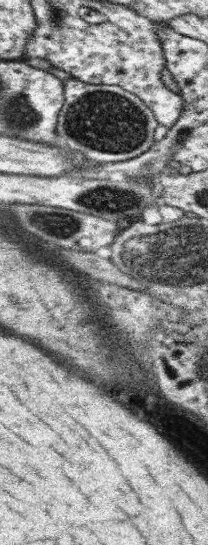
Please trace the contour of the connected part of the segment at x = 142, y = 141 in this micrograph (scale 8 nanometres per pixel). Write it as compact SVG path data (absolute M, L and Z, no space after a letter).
M73 77L64 81L64 105L58 114L56 132L65 140L67 148L80 152L87 161L125 162L146 153L154 144L154 130L157 126L153 111L138 96L123 90L123 87L87 84Z

